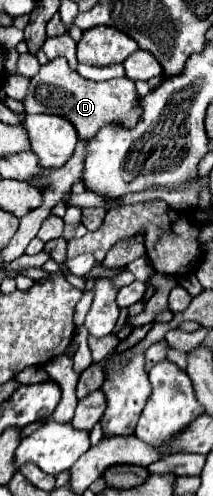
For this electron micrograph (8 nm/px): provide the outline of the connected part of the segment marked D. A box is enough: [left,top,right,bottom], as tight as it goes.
[24,58,142,140]

